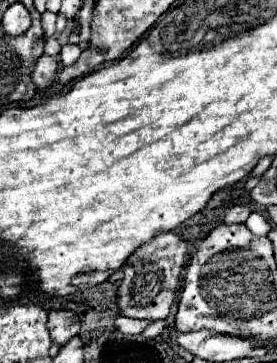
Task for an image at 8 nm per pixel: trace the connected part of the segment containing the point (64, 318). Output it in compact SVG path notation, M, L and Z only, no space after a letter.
M53 310L49 312L47 328L51 332L51 340L57 346L65 346L79 332L79 318L71 310Z

